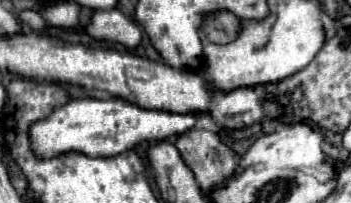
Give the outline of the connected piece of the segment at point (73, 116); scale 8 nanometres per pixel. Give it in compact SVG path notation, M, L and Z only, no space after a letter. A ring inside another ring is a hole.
M79 98L55 108L51 116L31 126L31 146L39 158L51 158L65 152L83 152L87 156L117 156L141 142L161 142L169 136L179 136L195 126L199 116L173 114L163 110L145 110L121 98Z

